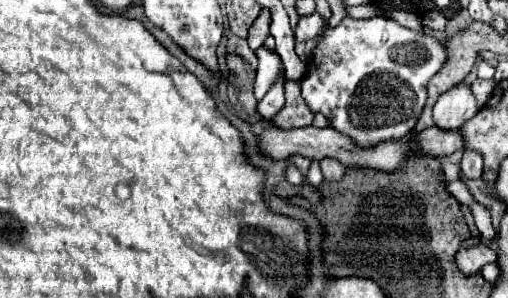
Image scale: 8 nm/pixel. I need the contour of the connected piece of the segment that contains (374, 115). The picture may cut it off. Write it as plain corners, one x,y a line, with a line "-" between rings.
345,17
337,27
329,29
313,49
305,79
301,83
301,93
309,109
313,113
323,113
333,129
349,135
361,147
373,147
381,141
403,137
415,127
427,101
427,85
431,77
443,69
447,59
449,55
445,45
433,35
413,33
397,21
385,17
361,21

